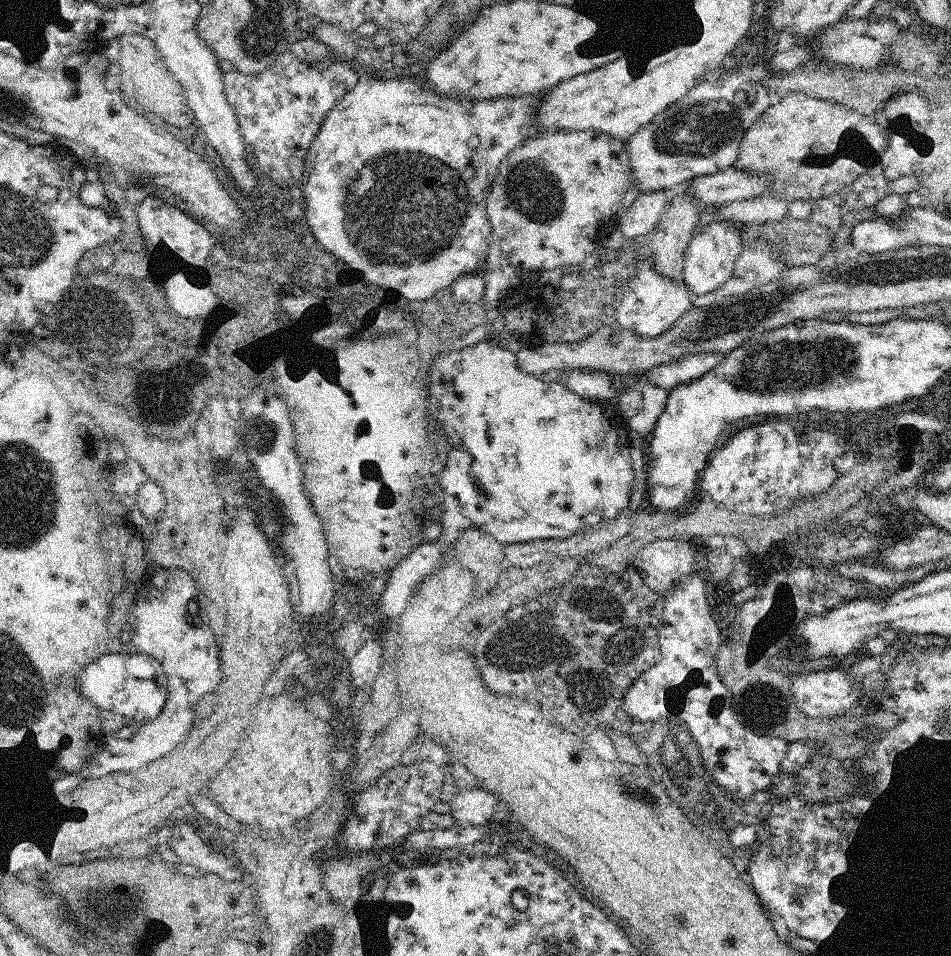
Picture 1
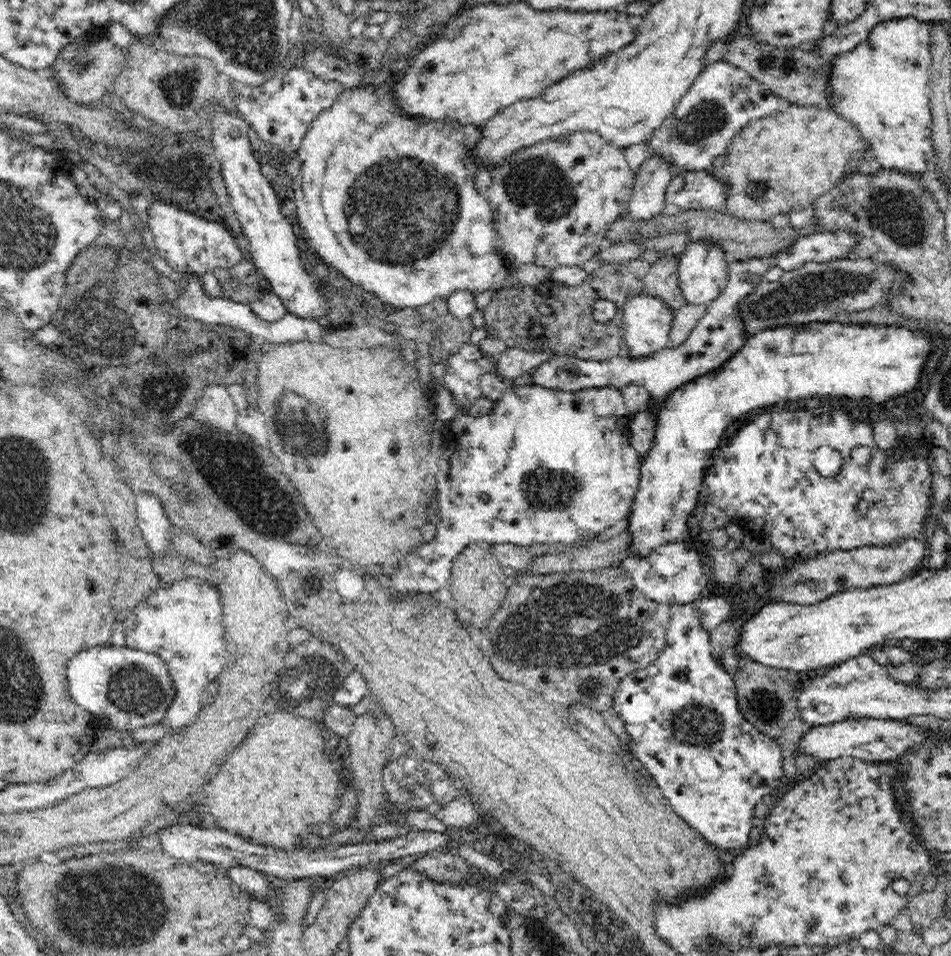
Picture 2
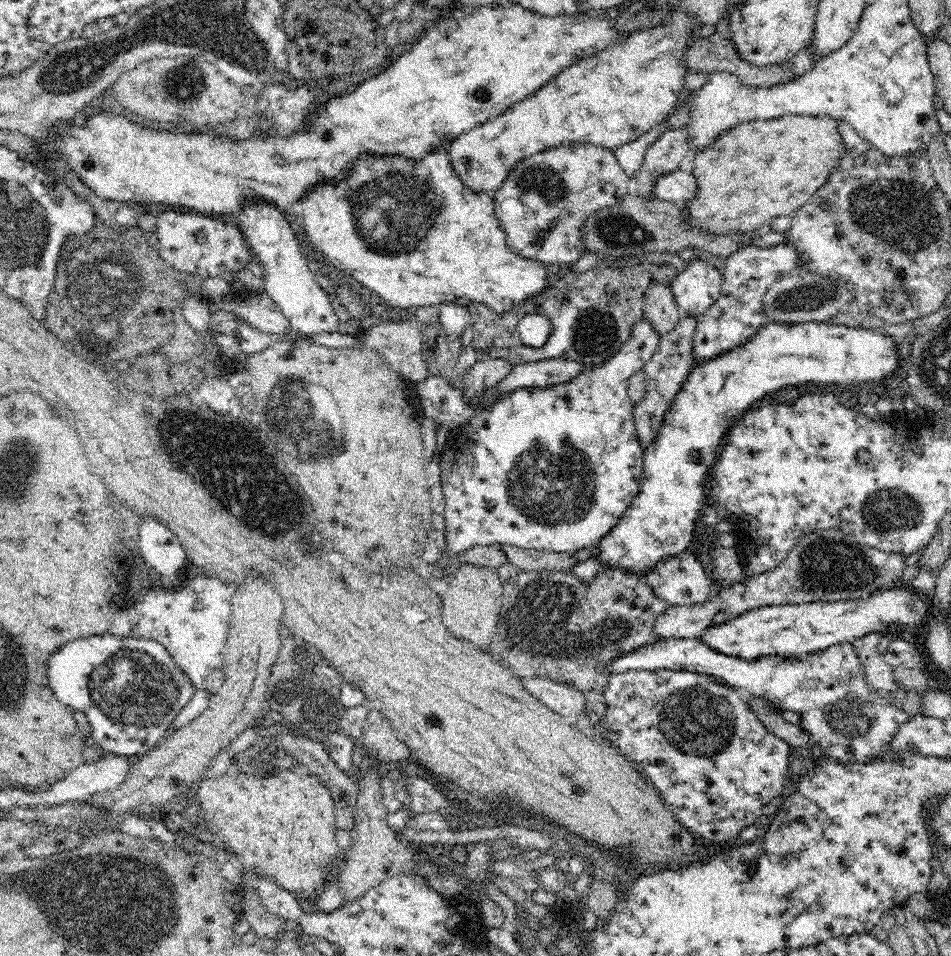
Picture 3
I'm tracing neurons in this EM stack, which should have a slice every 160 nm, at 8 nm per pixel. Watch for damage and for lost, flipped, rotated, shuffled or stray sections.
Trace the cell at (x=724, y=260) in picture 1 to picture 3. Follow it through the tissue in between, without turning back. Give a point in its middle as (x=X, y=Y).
(x=699, y=286)

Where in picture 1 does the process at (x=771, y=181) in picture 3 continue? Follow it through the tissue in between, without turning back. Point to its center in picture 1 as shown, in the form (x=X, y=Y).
(x=811, y=146)

